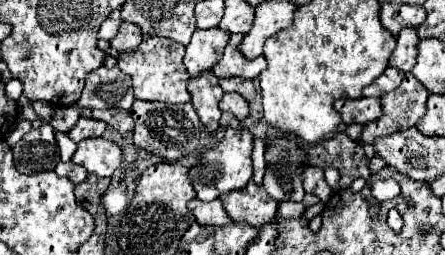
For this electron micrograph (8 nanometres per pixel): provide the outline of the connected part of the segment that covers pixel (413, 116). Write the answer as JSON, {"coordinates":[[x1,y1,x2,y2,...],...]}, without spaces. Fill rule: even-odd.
{"coordinates":[[408,72,396,90,386,92,380,98,384,112,378,120,364,126,362,140,372,144,372,140,378,136,402,132,410,126,416,126,416,122,426,112,426,98,426,88,422,88,422,84,418,84,418,80]]}

